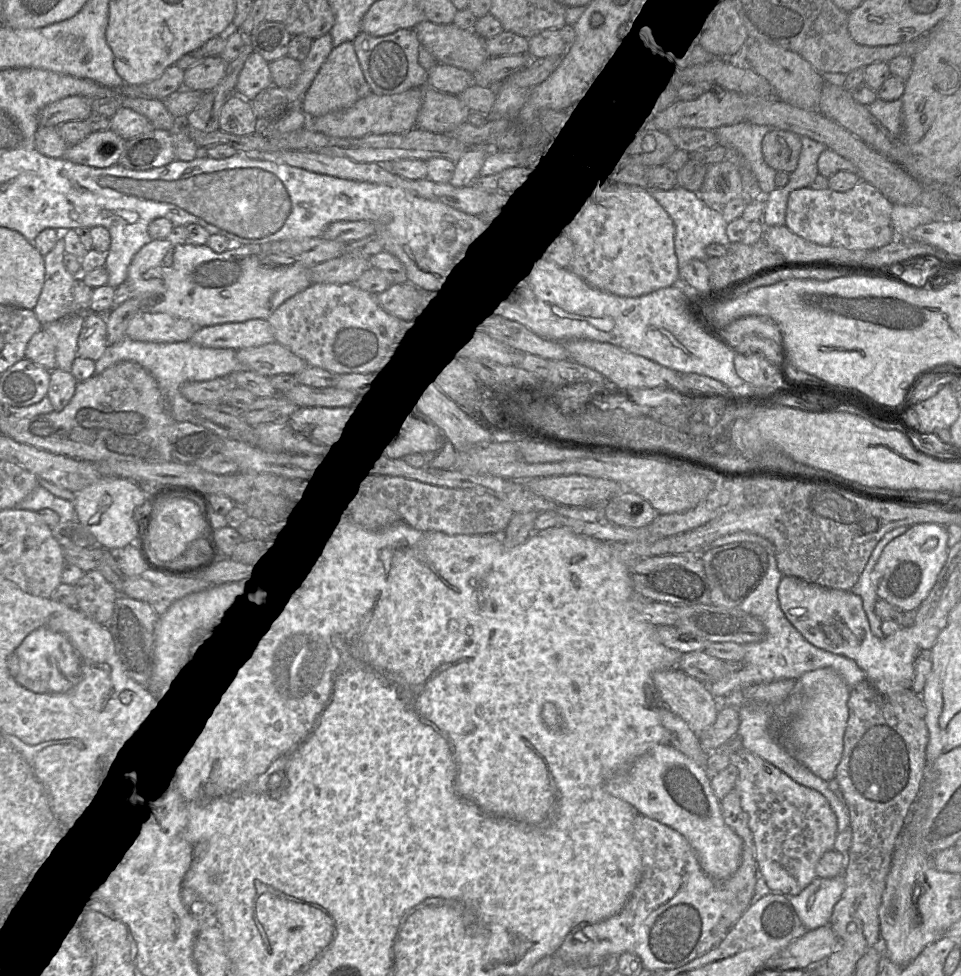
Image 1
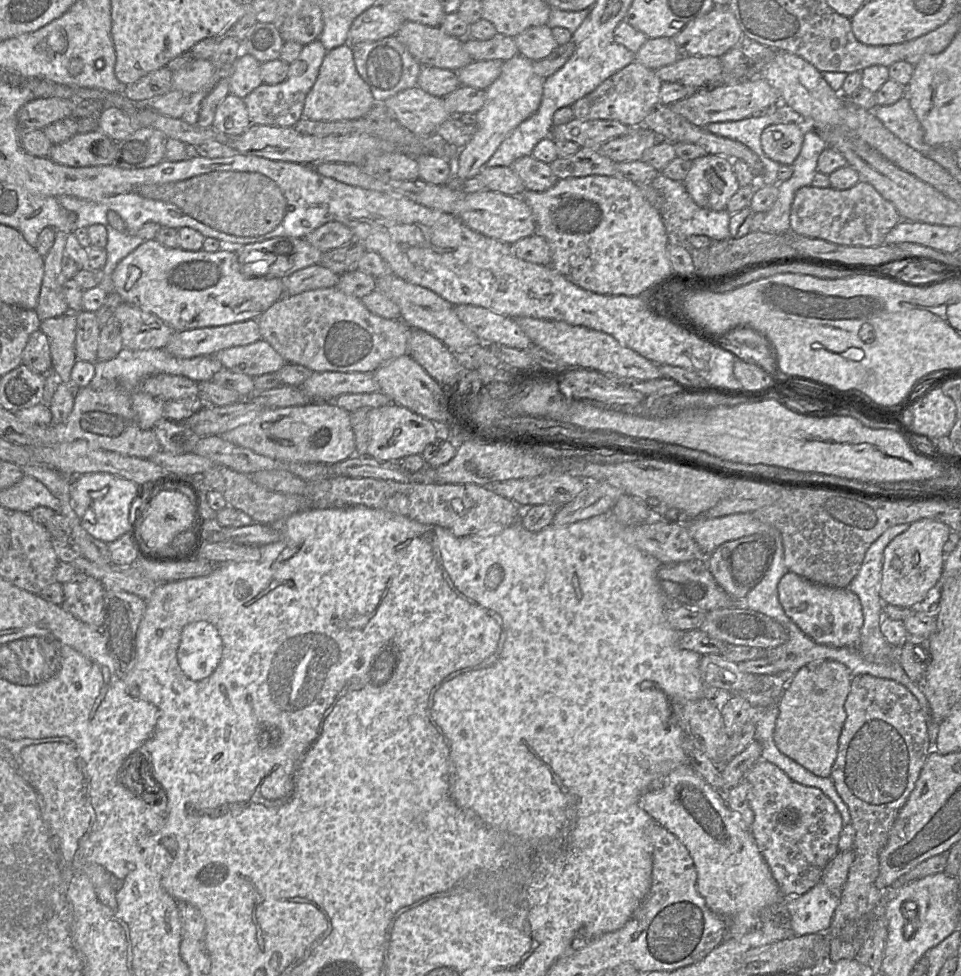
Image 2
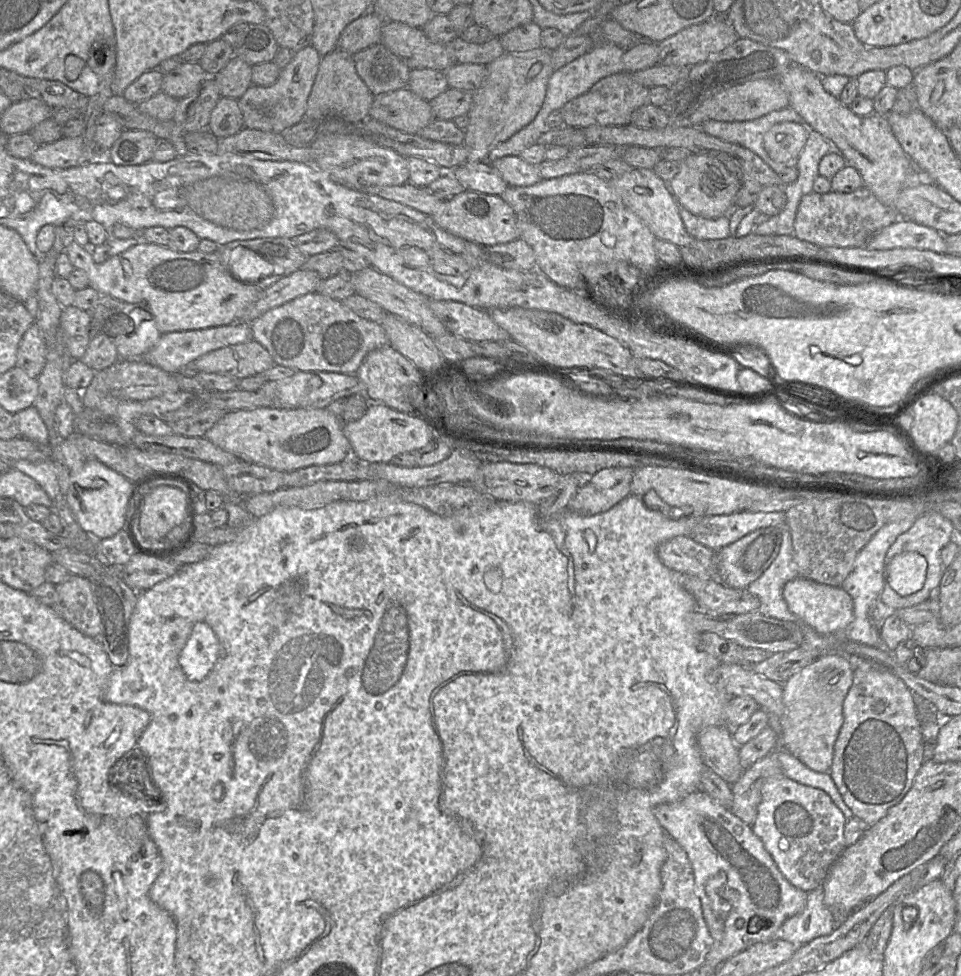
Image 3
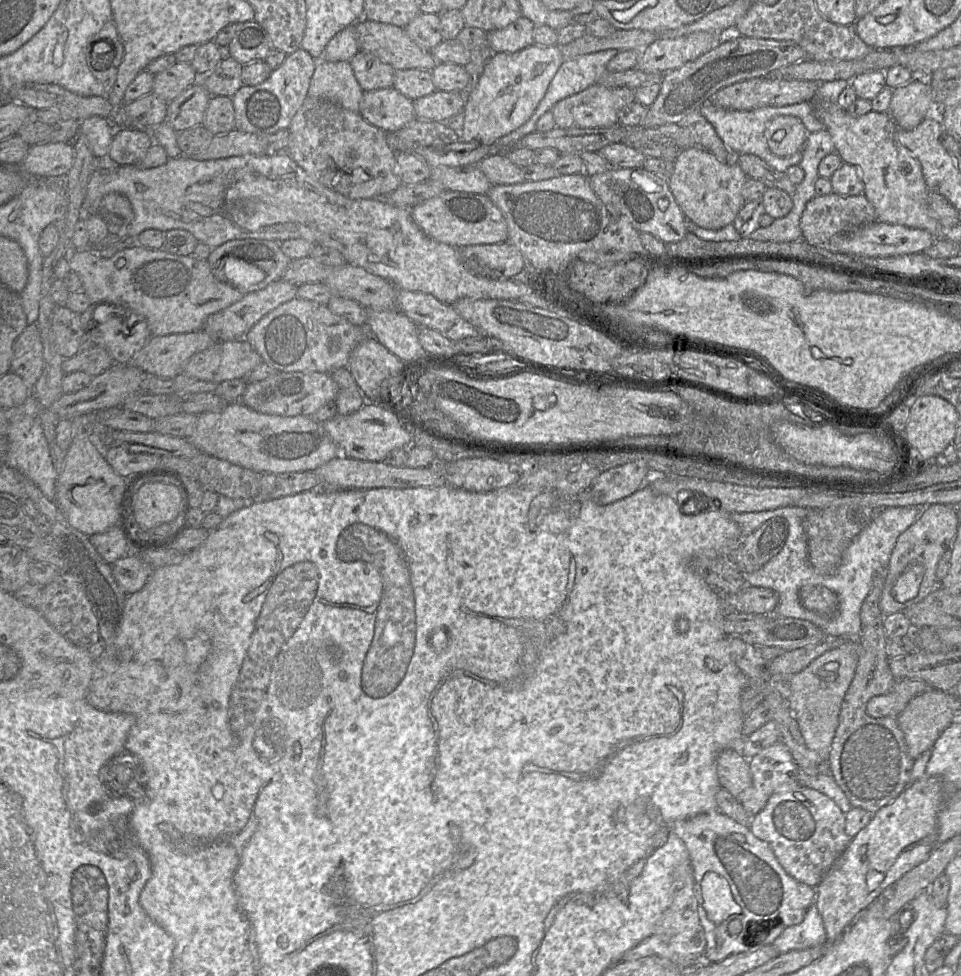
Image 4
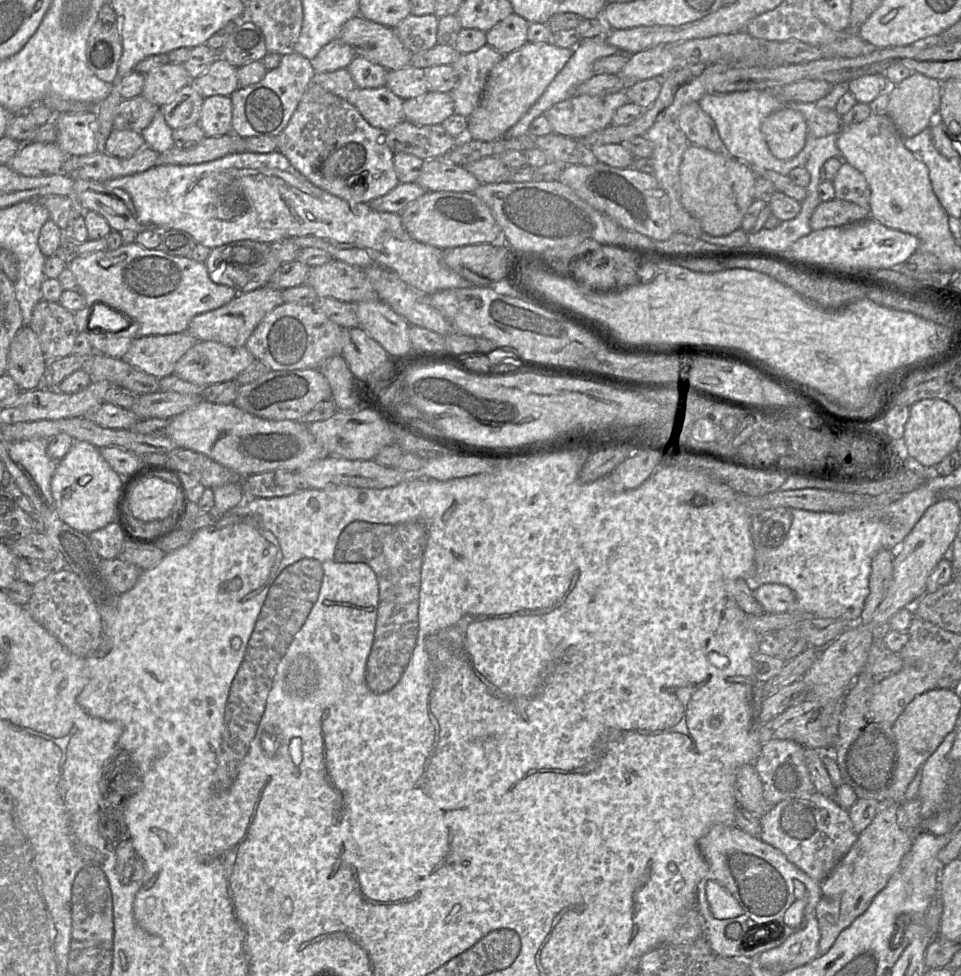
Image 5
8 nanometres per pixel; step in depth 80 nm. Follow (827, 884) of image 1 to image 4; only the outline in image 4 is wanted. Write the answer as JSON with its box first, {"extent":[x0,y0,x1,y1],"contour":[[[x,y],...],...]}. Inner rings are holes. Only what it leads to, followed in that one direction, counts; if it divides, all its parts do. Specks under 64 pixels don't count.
{"extent":[773,903,827,954],"contour":[[[814,903],[807,910],[804,920],[798,925],[784,929],[774,941],[773,946],[779,954],[785,954],[826,944],[827,935],[824,923]]]}

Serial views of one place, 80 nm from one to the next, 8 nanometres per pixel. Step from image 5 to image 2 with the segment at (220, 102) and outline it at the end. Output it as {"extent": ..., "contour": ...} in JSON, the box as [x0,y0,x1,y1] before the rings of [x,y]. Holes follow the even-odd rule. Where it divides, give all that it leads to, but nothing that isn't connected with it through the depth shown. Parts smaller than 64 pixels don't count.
{"extent":[212,93,251,137],"contour":[[[229,93],[217,107],[212,127],[230,137],[238,137],[251,125],[244,100]]]}

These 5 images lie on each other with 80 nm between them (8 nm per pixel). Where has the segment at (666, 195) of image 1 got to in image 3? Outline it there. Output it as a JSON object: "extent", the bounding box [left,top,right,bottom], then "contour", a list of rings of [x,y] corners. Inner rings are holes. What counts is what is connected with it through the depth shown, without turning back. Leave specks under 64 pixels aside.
{"extent":[678,204,731,240],"contour":[[[678,204],[678,207],[687,232],[695,239],[714,240],[731,236],[729,215],[709,219],[691,213],[680,204]]]}

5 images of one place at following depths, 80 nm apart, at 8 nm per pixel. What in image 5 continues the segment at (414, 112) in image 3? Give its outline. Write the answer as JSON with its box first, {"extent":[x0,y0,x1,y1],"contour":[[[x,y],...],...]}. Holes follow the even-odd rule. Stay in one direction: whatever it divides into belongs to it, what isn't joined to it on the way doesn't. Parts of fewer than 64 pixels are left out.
{"extent":[348,86,404,131],"contour":[[[386,86],[355,88],[348,96],[361,116],[373,127],[388,131],[404,120],[404,100]]]}

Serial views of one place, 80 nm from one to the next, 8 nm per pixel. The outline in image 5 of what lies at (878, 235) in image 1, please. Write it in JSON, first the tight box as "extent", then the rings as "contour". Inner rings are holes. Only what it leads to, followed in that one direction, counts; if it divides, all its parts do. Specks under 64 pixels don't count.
{"extent":[809,198,870,231],"contour":[[[834,198],[821,201],[812,213],[809,225],[812,231],[827,227],[839,227],[870,218],[870,208]]]}

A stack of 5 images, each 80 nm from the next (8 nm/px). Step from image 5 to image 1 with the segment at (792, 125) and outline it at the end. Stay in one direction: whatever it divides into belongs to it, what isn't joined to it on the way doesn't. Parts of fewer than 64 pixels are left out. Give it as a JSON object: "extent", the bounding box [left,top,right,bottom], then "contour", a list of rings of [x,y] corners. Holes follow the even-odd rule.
{"extent":[761,129,801,172],"contour":[[[783,129],[770,130],[761,142],[765,162],[776,171],[793,172],[797,167],[801,149],[801,137]]]}

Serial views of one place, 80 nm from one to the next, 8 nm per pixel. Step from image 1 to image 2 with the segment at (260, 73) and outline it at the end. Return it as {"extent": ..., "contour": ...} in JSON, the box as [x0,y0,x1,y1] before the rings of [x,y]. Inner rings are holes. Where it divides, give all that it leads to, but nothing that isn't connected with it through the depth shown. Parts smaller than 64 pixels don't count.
{"extent":[229,53,263,99],"contour":[[[240,53],[233,63],[233,72],[229,82],[230,93],[244,99],[263,81],[260,75],[261,63],[247,53]]]}

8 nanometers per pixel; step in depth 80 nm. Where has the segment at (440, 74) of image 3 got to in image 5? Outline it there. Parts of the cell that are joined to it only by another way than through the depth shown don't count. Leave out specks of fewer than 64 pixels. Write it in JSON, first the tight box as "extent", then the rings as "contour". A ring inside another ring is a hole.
{"extent":[386,65,429,100],"contour":[[[413,65],[390,70],[386,76],[386,87],[403,100],[421,96],[429,90],[426,70]]]}

